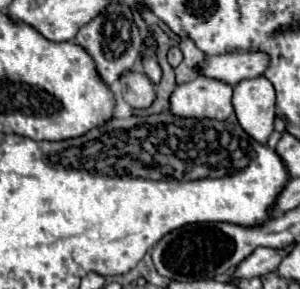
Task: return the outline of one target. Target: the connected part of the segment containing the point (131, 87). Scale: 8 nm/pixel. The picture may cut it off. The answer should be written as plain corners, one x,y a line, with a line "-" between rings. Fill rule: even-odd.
132,70
130,74
126,74
126,78
122,78
124,84
124,100
132,106
132,108
148,108
154,98
156,98
156,90
154,84
148,80
146,74

